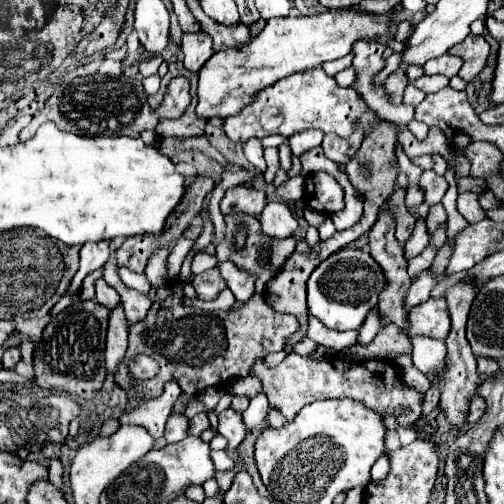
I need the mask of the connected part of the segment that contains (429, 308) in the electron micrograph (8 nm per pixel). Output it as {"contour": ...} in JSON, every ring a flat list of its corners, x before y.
{"contour":[[429,299,409,309,409,335,427,335,445,339,449,335,451,319,445,299]]}

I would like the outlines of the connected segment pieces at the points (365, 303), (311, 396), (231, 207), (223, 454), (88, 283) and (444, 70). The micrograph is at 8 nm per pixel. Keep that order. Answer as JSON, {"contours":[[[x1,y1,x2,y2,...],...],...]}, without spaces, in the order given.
{"contours":[[[343,247,331,257,327,257,307,281,307,305,309,313,321,319,329,329,349,331,359,329,367,319,369,311,375,309,377,297,385,289,385,277,379,265,371,259,369,253,353,247]],[[291,353,277,367,267,367,265,359,257,359,257,363,253,363,253,375,261,379,269,407,279,409,287,417,287,421,293,421,297,413,313,401,339,397,361,401,365,407,385,415,393,415,397,407,411,407,407,413,399,415,399,423,403,427,409,427,421,415,421,393,417,393,413,387,403,387,403,379,399,377,399,369,393,361,309,361,307,357]],[[237,185,237,187,229,189,225,193,225,197,221,199,221,213,225,213,225,215,229,215,229,213,247,213,247,215,259,219,265,203,267,201,265,201,263,191,247,189,243,185]],[[211,451,211,459,213,459,213,463,215,463,215,467,217,469,231,469,235,463,233,463,233,459,231,459,231,455,227,453,227,451]],[[103,268,90,273,82,282,79,296,81,300,90,300,95,298,94,284,97,278,102,276]],[[447,53,447,55,441,55,441,57,437,57,437,59,428,61,424,65,424,70,425,74,429,76,443,74,451,79,453,75,457,75,459,67,461,67,461,59,459,59,459,57,453,57,453,55]]]}

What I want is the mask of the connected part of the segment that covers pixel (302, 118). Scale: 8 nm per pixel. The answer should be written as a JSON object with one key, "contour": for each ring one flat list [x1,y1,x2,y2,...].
{"contour":[[317,67,311,71,289,75,261,89,251,105,243,107,237,115,227,117,223,121,223,131,231,141,237,143,245,143,251,137,263,139,273,133,291,137,303,129,319,129,323,133,337,133,339,137,349,137,357,129,363,129,363,133,367,135,381,121,383,119,367,107,365,99,353,87,339,87,331,75]]}

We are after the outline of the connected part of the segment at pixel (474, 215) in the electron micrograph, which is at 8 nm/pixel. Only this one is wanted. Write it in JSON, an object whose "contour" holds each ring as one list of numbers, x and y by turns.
{"contour":[[463,193,457,197,457,211,469,221,469,223,475,223,475,221,481,221,485,217,485,211,481,209,479,205,479,199,475,193]]}

